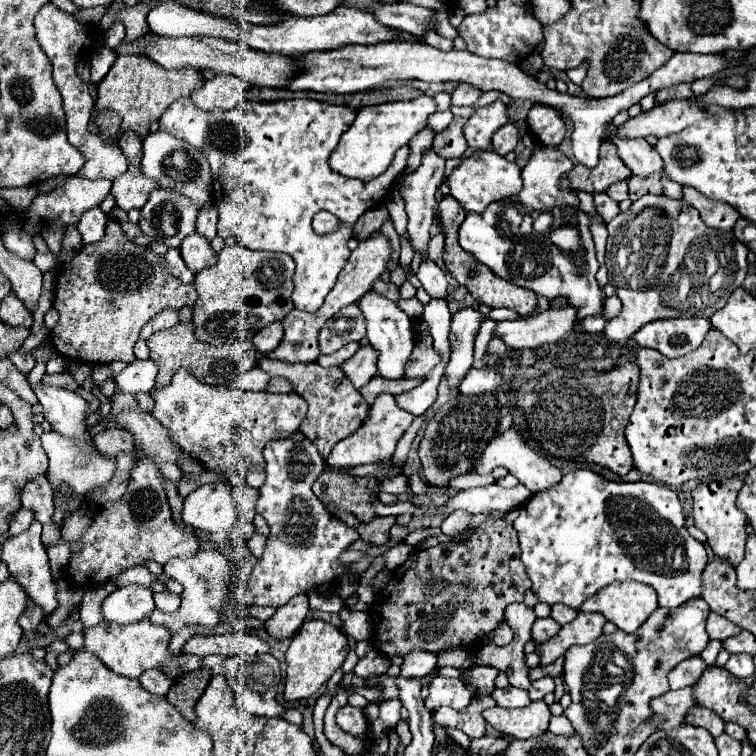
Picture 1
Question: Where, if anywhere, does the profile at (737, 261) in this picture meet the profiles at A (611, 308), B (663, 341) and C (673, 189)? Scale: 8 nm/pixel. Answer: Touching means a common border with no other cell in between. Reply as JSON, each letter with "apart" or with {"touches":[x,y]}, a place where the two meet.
{"A":{"touches":[621,307]},"B":{"touches":[668,318]},"C":{"touches":[673,198]}}

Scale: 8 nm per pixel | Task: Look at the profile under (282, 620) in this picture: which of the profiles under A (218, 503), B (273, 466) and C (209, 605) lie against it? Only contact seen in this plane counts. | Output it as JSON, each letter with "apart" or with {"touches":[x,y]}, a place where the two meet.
{"A":"apart","B":{"touches":[292,597]},"C":"apart"}

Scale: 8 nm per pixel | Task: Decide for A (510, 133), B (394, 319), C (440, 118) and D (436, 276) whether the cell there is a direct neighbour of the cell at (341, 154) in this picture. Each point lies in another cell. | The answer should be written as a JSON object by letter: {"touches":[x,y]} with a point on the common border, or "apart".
{"A":"apart","B":"apart","C":{"touches":[430,115]},"D":"apart"}

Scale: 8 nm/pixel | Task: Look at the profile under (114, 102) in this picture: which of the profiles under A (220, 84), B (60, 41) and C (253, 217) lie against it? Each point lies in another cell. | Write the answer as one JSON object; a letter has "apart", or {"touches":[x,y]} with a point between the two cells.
{"A":{"touches":[198,88]},"B":{"touches":[88,128]},"C":{"touches":[172,103]}}

